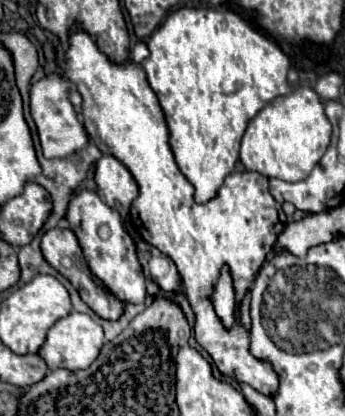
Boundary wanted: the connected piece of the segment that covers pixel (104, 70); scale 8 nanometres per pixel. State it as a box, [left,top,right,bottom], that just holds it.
[58,27,286,397]

